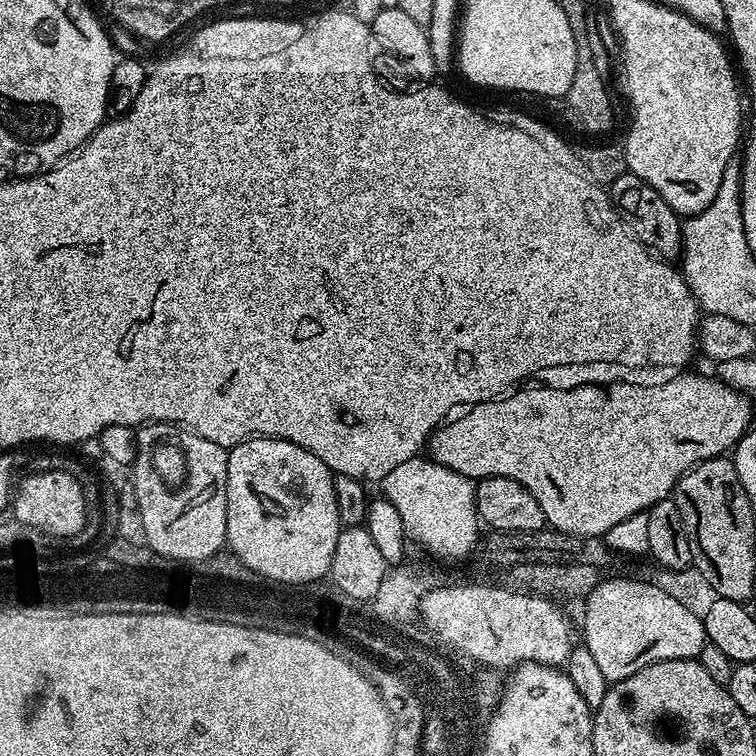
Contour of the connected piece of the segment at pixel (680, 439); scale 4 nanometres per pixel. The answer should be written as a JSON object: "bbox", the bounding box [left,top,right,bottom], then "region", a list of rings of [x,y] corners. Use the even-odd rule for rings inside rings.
{"bbox":[426,370,753,537],"region":[[[684,370],[679,374],[669,375],[672,376],[669,380],[664,380],[661,384],[652,384],[649,388],[643,388],[640,384],[612,384],[609,388],[599,388],[596,384],[584,384],[581,388],[536,388],[533,392],[513,391],[507,398],[481,400],[475,406],[467,409],[468,416],[458,417],[453,424],[451,422],[441,424],[428,437],[426,452],[437,464],[452,468],[473,482],[486,480],[489,476],[514,478],[519,484],[526,486],[530,494],[534,494],[534,502],[542,506],[544,519],[551,527],[581,537],[603,537],[610,530],[610,526],[618,526],[618,522],[626,522],[626,518],[639,512],[647,513],[648,509],[653,508],[660,500],[669,499],[676,491],[676,483],[695,464],[700,464],[703,460],[709,460],[715,456],[731,453],[753,423],[752,404],[748,401],[751,399],[745,393],[740,392],[737,388],[731,388],[719,378],[711,380],[708,376],[699,376],[696,372],[688,371]]]}

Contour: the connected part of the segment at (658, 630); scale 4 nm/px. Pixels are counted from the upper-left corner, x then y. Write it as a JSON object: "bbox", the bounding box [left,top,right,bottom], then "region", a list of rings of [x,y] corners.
{"bbox":[583,579,706,682],"region":[[[601,579],[584,606],[583,647],[594,654],[594,662],[609,682],[630,678],[638,670],[659,660],[694,660],[706,643],[704,621],[686,610],[665,591],[646,582]]]}

